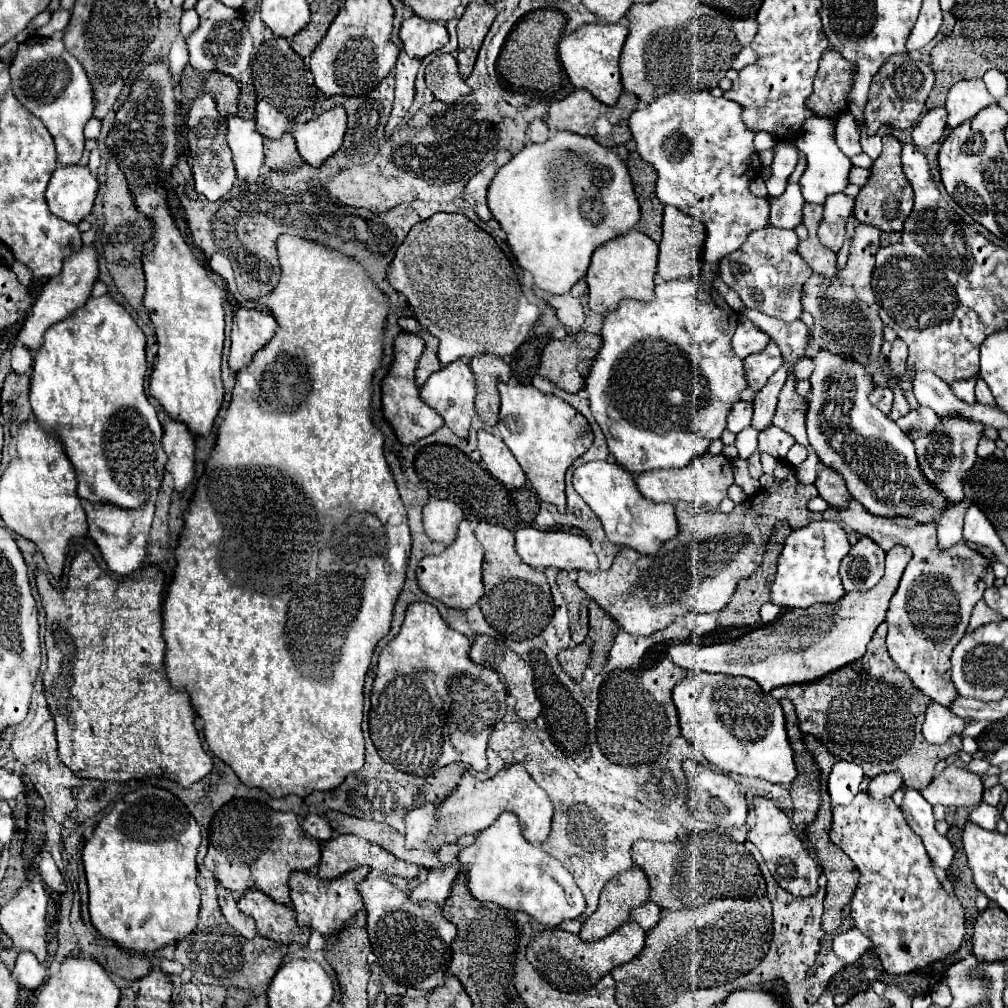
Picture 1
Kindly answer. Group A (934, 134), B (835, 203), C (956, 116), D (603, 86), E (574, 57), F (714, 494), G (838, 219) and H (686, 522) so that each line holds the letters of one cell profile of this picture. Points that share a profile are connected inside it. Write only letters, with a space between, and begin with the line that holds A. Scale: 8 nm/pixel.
A
B G
C
D E
F
H

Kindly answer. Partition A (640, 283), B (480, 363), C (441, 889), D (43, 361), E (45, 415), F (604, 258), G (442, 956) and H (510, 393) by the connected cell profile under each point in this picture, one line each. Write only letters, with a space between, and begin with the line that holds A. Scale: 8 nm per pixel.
A F
B
C
D E
G
H

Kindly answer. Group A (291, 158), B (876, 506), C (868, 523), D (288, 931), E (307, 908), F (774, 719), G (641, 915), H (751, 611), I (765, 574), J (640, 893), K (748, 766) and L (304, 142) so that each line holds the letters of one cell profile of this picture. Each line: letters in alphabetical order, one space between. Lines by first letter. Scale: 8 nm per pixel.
A
B
C
D
E
F K
G
H I
J
L

